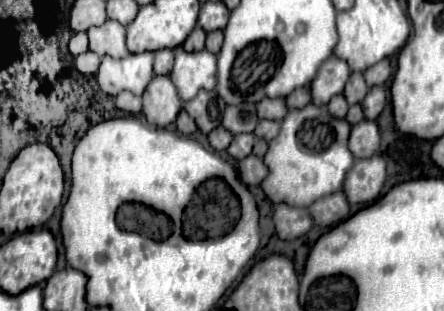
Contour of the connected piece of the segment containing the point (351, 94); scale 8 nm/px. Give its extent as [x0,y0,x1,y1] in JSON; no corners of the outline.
[344,72,368,106]

